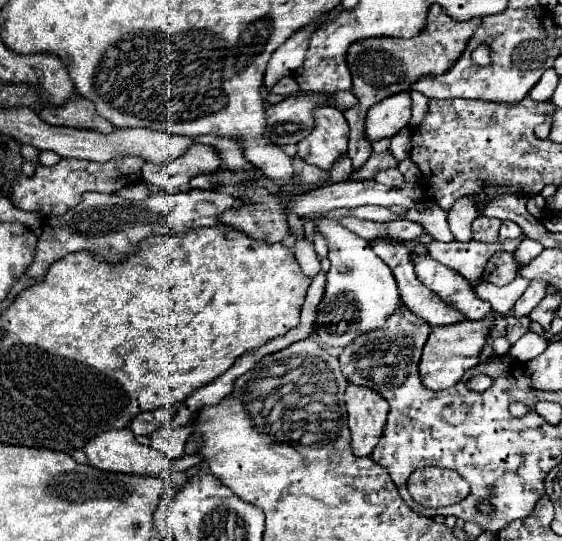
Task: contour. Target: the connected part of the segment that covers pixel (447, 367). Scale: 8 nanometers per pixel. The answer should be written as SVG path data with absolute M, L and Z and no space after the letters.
M487 316L485 322L459 322L459 324L451 324L451 326L437 326L433 328L433 332L429 334L429 340L423 348L423 356L419 362L419 376L425 388L429 390L445 390L449 386L455 386L461 376L479 364L479 354L481 348L487 342L487 334L491 330L493 324L493 316Z

